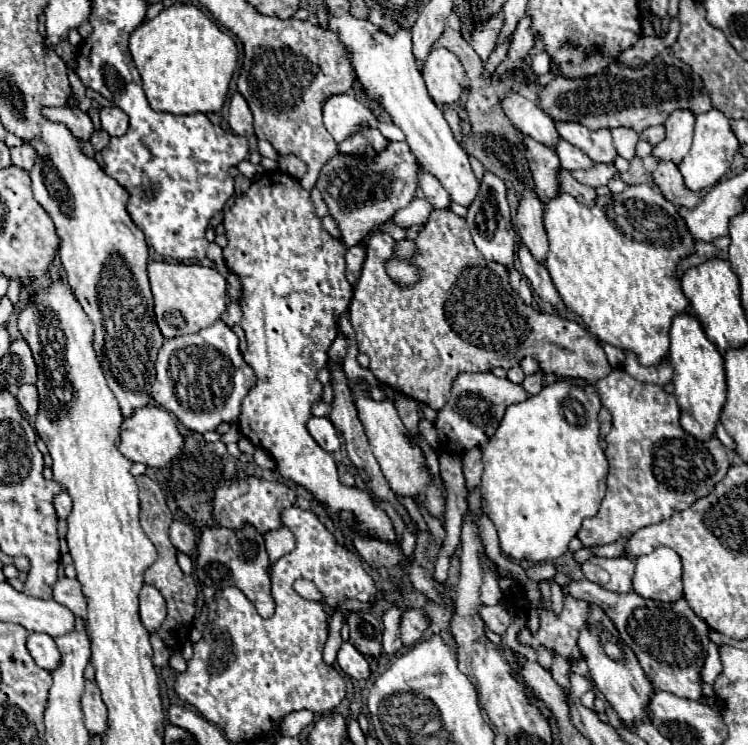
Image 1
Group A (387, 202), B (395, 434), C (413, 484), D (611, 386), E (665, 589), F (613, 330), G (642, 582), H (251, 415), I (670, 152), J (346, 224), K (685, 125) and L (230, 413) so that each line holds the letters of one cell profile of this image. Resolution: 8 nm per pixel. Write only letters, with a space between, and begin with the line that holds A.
A J
B C
D
E G
F
H
I K
L

